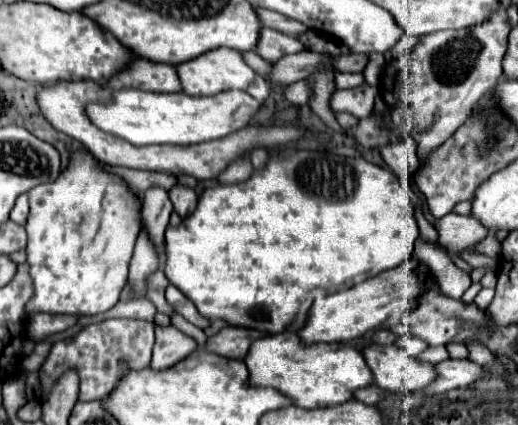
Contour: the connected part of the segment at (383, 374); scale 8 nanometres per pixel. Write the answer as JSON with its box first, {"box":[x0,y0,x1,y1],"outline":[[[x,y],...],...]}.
{"box":[363,343,435,395],"outline":[[[371,343],[363,349],[363,357],[375,375],[375,385],[387,391],[413,395],[435,379],[433,365],[405,355],[399,345]]]}

